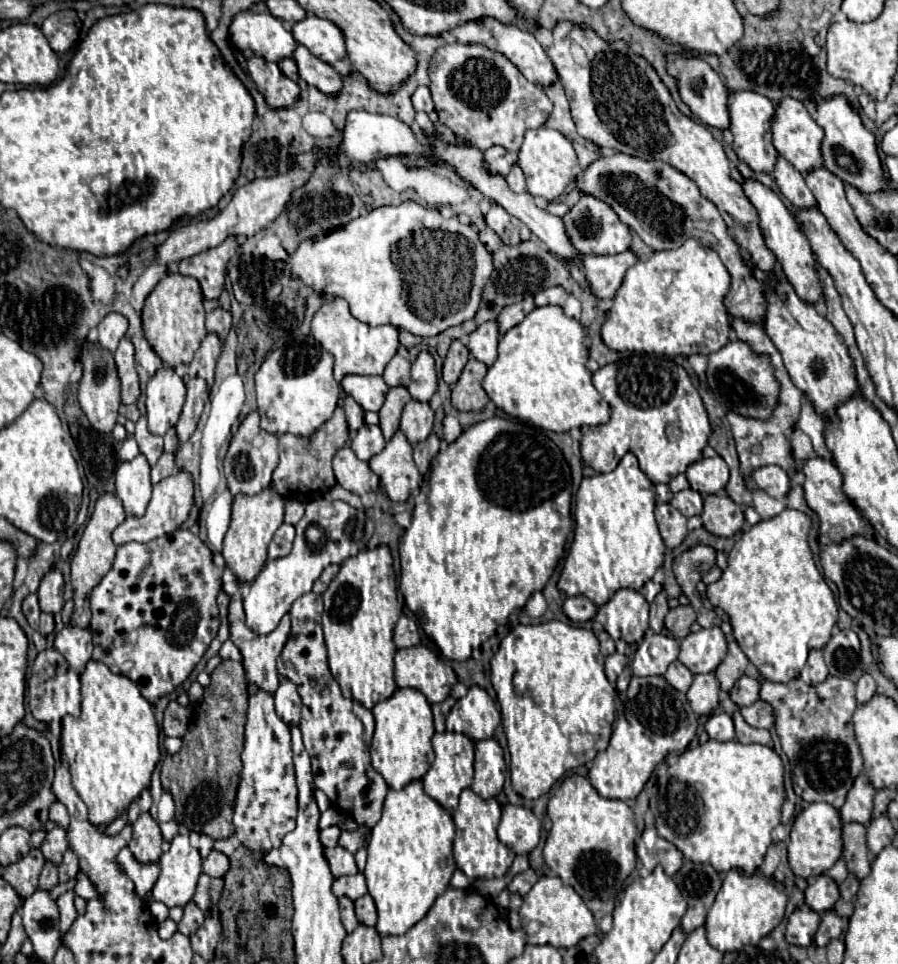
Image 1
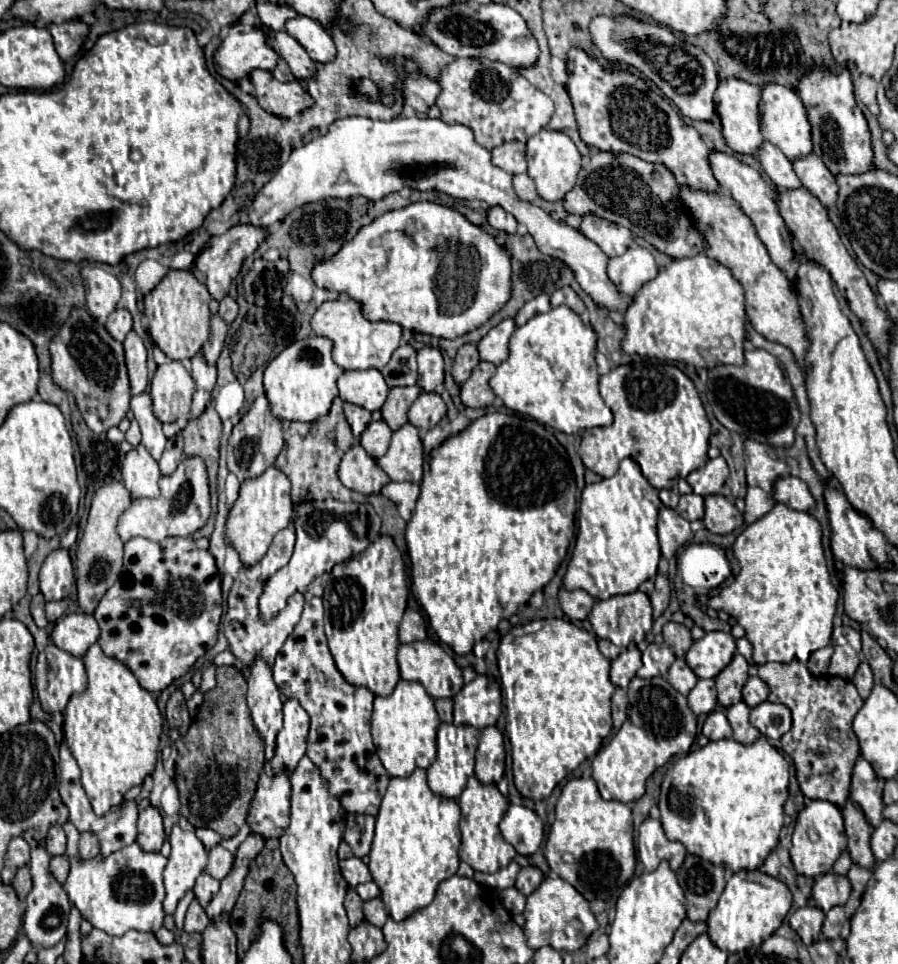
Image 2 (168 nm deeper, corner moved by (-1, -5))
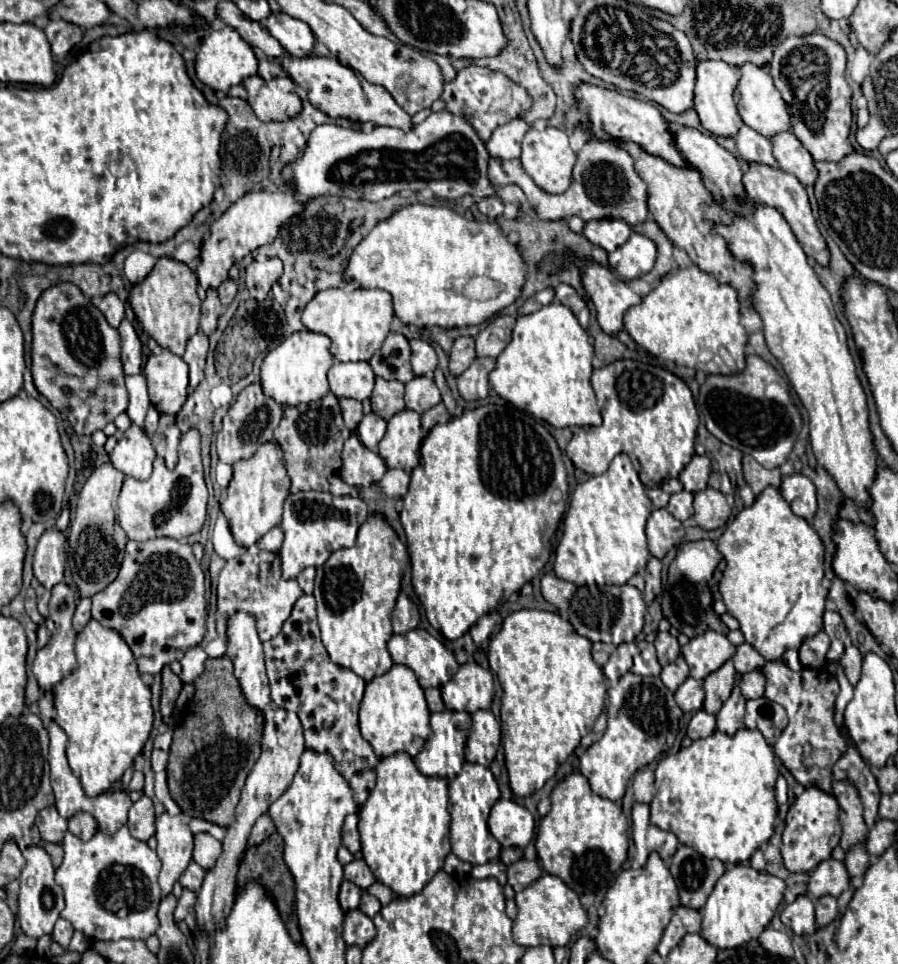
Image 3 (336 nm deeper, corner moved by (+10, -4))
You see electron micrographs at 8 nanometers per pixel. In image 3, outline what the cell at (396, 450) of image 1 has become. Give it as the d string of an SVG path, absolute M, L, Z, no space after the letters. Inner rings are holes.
M401 411L387 421L387 433L379 441L379 455L389 469L411 473L419 465L419 447L425 439L419 415Z

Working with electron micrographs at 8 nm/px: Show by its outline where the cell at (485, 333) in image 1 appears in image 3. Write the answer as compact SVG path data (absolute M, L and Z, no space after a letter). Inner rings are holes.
M497 315L477 337L477 357L499 357L501 351L507 347L507 337L511 341L511 331L515 325L515 317Z

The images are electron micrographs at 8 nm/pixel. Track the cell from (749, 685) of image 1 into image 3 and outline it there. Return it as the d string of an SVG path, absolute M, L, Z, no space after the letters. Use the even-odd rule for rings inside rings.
M751 671L751 673L741 675L739 689L741 689L745 699L759 699L759 697L763 697L763 691L765 691L765 677L763 677L763 673Z

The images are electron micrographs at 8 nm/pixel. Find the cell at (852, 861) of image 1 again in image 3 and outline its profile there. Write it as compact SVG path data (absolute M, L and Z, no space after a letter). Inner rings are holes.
M833 781L833 795L839 803L839 823L843 827L841 849L849 851L853 845L863 843L869 831L863 821L863 805L849 781Z

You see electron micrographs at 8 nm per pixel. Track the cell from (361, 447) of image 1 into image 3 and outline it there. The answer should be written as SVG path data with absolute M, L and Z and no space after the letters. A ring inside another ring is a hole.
M369 413L369 415L365 415L365 417L361 419L361 423L359 423L359 427L357 427L357 437L359 437L359 441L361 441L367 449L377 451L377 445L379 445L379 441L381 441L383 435L385 435L385 427L387 427L387 421L385 421L385 419L377 417L375 413Z

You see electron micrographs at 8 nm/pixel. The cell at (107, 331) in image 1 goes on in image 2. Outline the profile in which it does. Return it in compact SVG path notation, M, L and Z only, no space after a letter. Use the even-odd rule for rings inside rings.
M118 308L114 310L108 320L106 320L106 330L118 340L118 342L124 342L126 334L132 330L132 316L128 310L124 308Z

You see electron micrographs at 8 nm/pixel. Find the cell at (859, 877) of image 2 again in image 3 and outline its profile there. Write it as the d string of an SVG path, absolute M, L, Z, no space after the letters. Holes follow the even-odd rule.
M855 845L847 851L845 855L845 867L847 867L847 873L851 879L855 877L863 877L863 873L867 871L869 867L869 853L865 849L865 845Z

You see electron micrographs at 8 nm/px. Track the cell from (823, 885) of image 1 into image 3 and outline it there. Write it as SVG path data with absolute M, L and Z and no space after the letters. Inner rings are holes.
M827 859L817 865L807 883L807 891L813 899L821 899L825 895L839 897L845 889L849 889L849 875L845 873L845 865L835 859Z

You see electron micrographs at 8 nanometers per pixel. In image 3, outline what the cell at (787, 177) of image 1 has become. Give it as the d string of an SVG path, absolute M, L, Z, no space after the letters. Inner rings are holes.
M743 125L739 129L739 135L735 137L737 141L737 151L739 155L749 161L749 163L761 163L761 165L769 165L769 167L777 167L777 161L771 153L771 141L763 135L759 135L757 131L753 131L751 127Z

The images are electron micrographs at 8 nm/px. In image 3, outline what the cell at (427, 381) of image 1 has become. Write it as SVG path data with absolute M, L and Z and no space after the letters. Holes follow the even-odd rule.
M423 339L411 341L411 367L415 375L431 375L437 367L437 355L433 347Z

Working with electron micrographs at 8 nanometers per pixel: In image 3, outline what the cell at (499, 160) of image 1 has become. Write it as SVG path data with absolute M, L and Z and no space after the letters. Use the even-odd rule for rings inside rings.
M513 119L507 125L499 127L491 139L485 143L489 155L493 159L503 159L503 161L511 161L511 159L519 159L521 155L521 139L527 133L529 125L523 119Z

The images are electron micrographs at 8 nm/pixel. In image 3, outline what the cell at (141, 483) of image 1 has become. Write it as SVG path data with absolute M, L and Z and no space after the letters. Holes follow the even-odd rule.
M131 425L123 439L117 441L117 447L111 453L111 463L117 471L125 473L127 477L145 481L151 475L155 461L155 449L147 437L147 433L141 433L137 425Z

